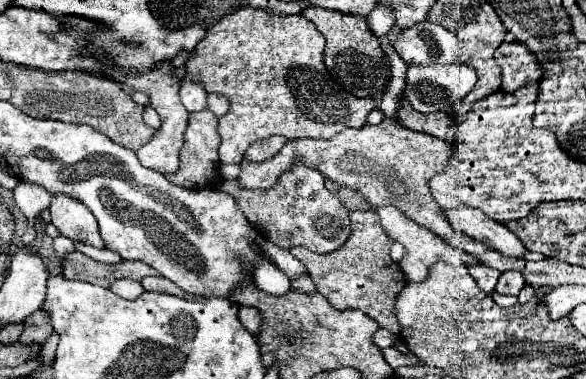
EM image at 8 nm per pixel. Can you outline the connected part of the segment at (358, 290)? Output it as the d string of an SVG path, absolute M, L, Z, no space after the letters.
M374 209L370 211L352 211L350 213L352 233L348 241L326 255L310 253L306 247L292 247L290 253L302 261L302 265L308 269L308 275L312 277L316 291L322 293L328 303L334 309L360 309L368 317L374 317L374 321L388 329L390 333L400 333L400 323L396 319L396 297L406 285L404 273L400 267L390 259L390 245L392 241L382 233L378 225L378 215Z

